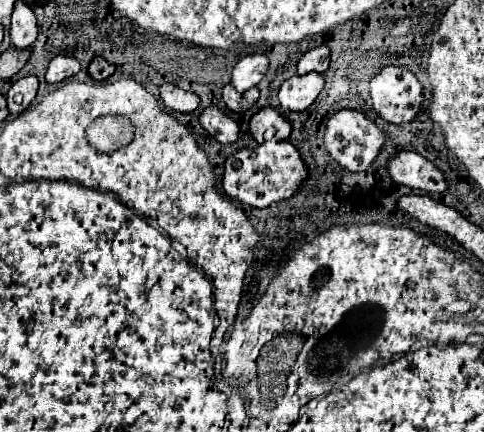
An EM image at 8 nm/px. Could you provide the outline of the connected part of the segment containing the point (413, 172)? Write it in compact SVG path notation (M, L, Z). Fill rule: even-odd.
M399 152L389 160L387 168L391 178L403 186L409 186L427 194L447 192L447 182L443 172L421 154Z

